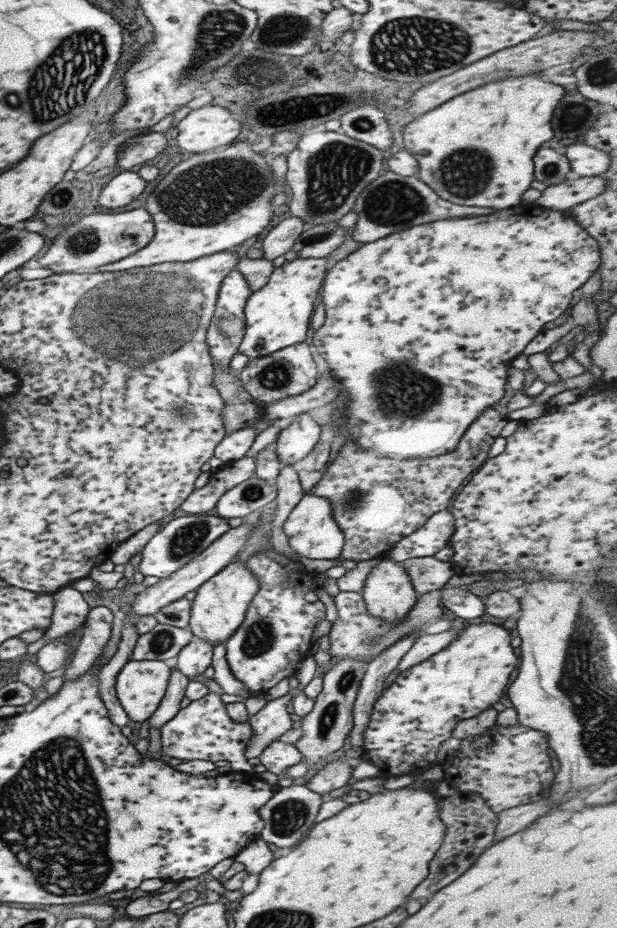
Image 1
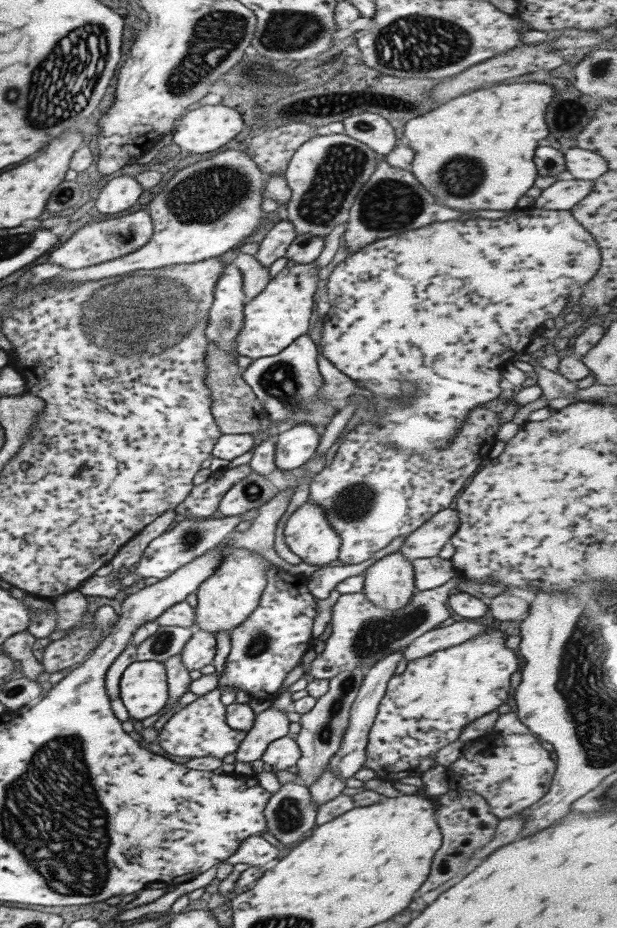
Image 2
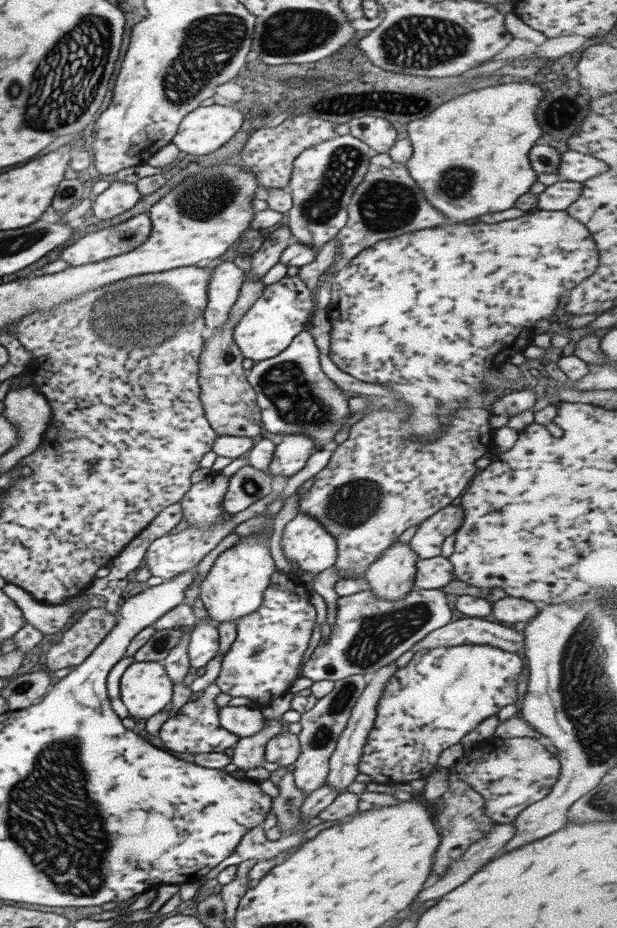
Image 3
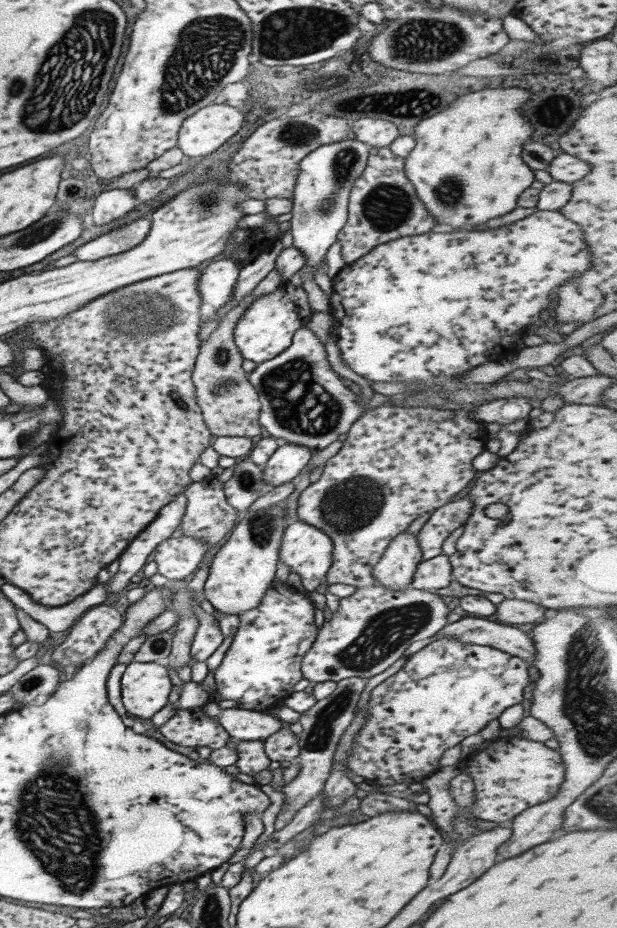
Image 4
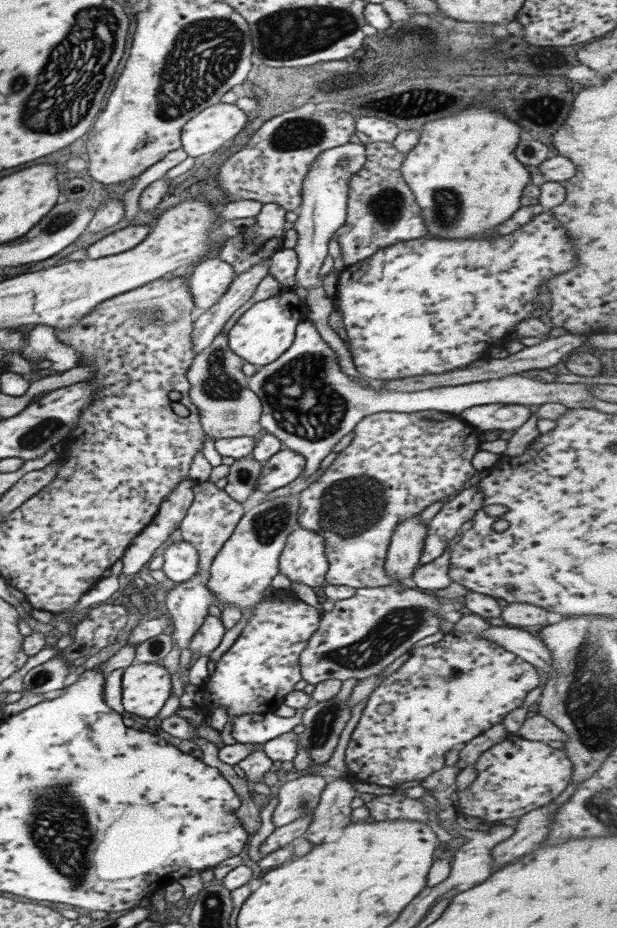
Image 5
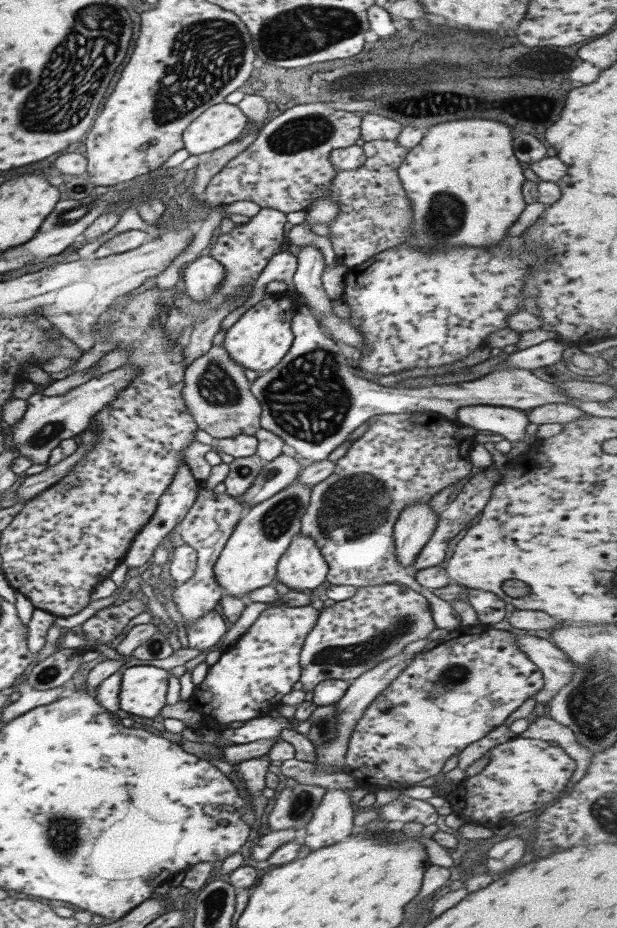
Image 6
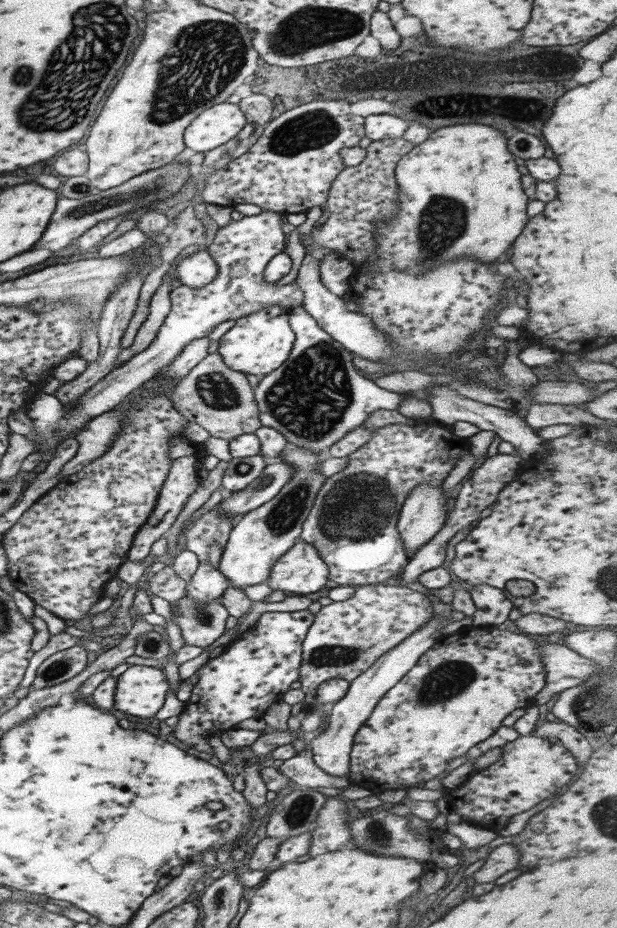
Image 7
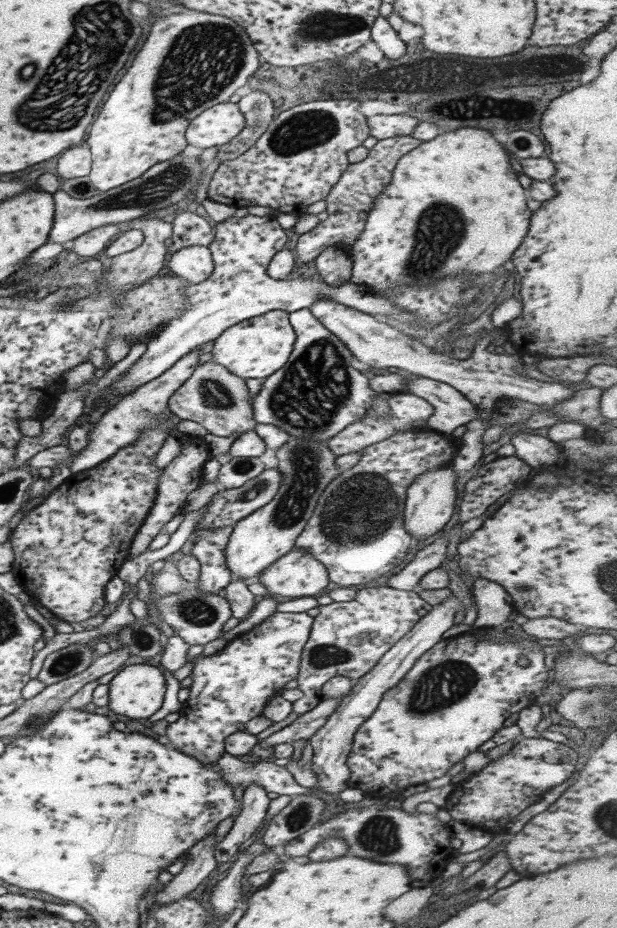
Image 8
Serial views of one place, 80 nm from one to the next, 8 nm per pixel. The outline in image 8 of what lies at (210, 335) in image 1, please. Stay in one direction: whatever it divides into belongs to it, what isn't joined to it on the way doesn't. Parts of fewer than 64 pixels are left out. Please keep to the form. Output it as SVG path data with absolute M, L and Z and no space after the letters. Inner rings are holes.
M186 246L166 259L165 265L173 275L195 285L206 280L213 269L210 250L206 246Z

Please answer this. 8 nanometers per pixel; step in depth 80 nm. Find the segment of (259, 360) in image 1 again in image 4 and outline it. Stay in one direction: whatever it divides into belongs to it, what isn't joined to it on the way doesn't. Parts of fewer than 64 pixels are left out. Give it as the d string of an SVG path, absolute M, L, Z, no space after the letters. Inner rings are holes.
M304 325L293 333L291 344L283 352L257 363L246 375L260 402L258 423L269 436L307 447L311 456L337 441L337 436L345 434L360 418L368 400L355 402L357 390L347 388L329 366L324 345Z

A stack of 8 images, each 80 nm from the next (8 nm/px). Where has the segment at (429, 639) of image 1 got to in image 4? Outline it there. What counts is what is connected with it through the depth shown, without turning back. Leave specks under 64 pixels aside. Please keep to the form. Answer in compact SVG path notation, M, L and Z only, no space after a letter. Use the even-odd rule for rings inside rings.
M465 617L443 626L433 640L455 639L464 644L495 648L530 664L535 656L533 640L513 625L489 621L483 617Z

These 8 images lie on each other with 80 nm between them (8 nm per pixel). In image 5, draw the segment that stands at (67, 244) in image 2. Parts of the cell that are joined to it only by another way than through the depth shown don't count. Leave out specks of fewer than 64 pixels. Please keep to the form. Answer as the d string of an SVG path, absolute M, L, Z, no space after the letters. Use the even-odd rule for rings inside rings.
M127 225L114 231L88 245L85 248L86 258L95 260L131 250L148 235L147 228L147 225Z

